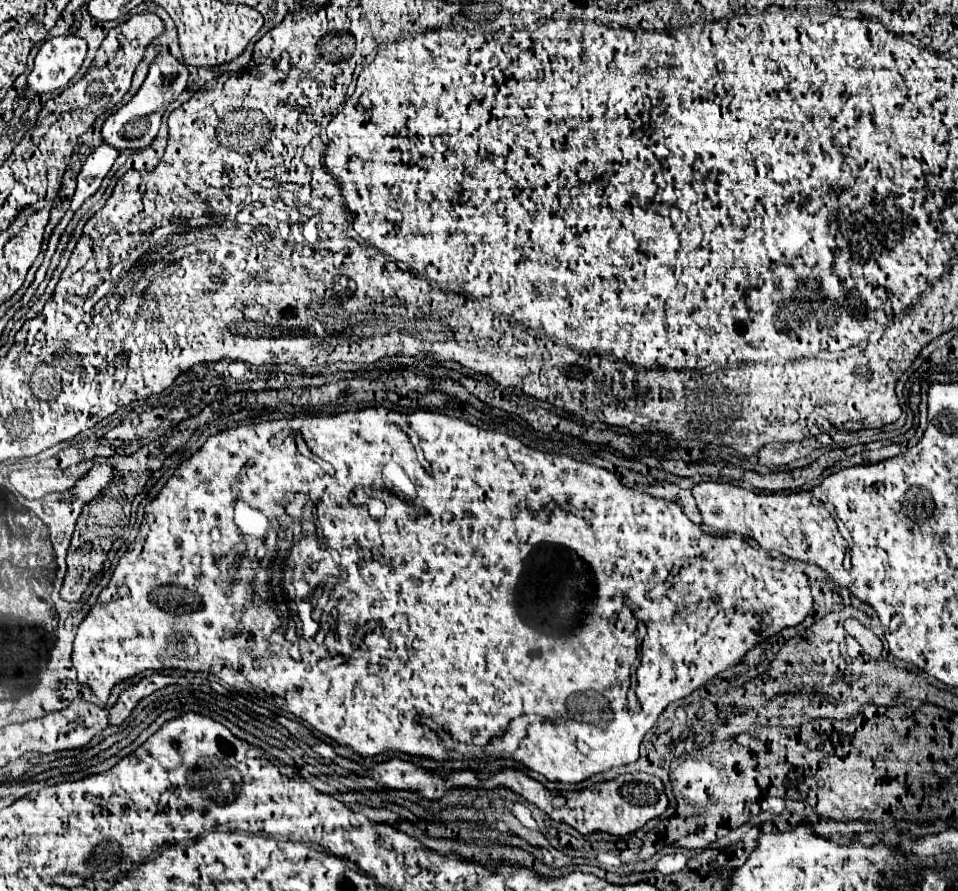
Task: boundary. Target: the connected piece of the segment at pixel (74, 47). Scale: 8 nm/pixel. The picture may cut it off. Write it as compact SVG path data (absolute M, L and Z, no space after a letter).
M74 35L52 37L40 47L34 59L34 69L28 77L28 91L24 93L24 97L66 87L70 79L80 71L84 57L86 57L84 39Z

